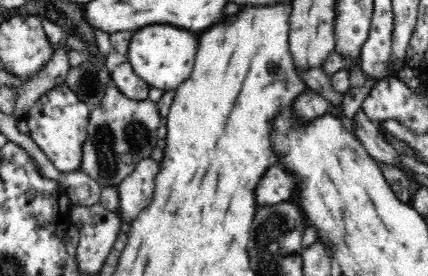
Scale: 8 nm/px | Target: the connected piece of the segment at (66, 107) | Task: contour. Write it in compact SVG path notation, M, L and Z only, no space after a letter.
M60 83L43 94L28 110L26 122L30 138L38 144L53 166L62 172L80 170L81 150L91 108L80 99L66 83Z

